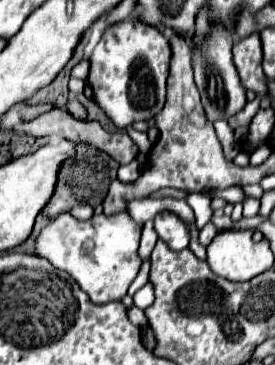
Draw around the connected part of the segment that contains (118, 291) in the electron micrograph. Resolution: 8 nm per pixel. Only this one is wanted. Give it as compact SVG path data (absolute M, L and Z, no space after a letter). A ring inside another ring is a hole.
M65 212L41 230L35 240L35 256L41 256L59 270L65 270L95 304L105 304L121 300L139 272L141 258L137 248L141 230L143 226L137 224L127 212L111 216L99 214L89 220L77 220Z

